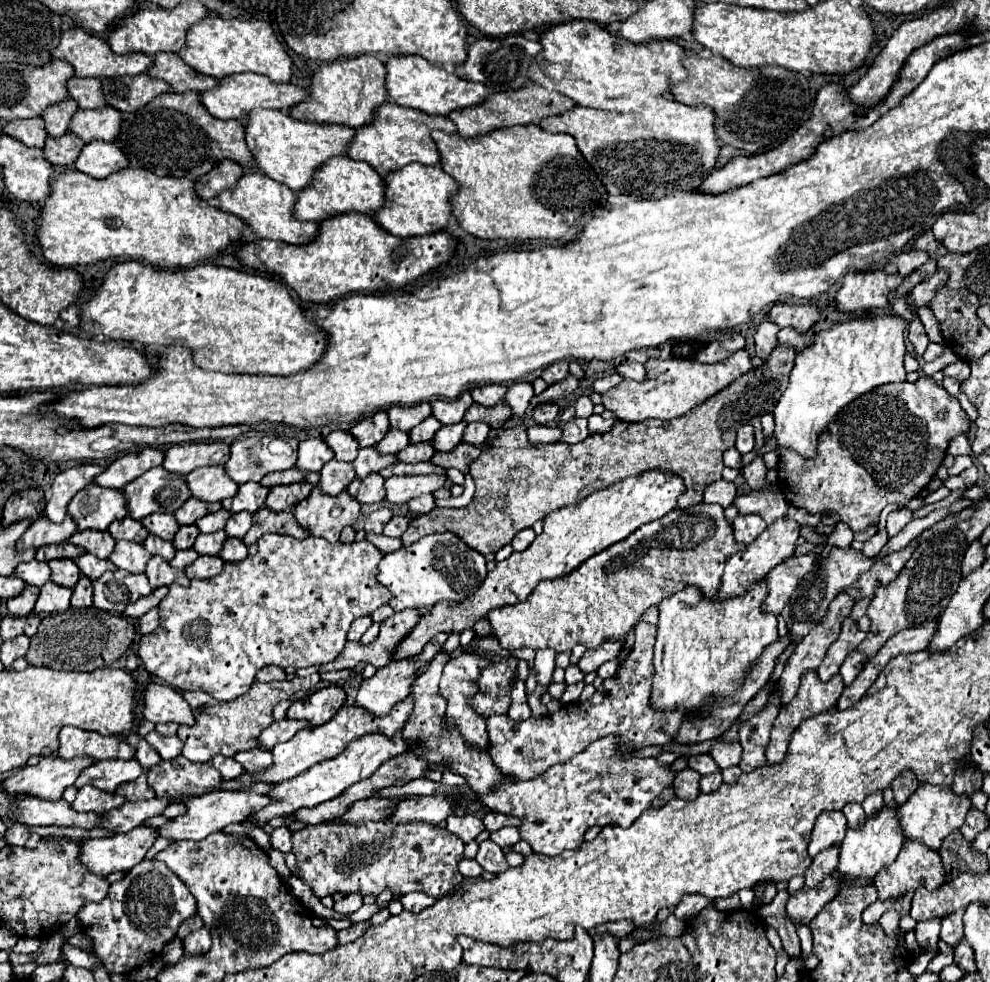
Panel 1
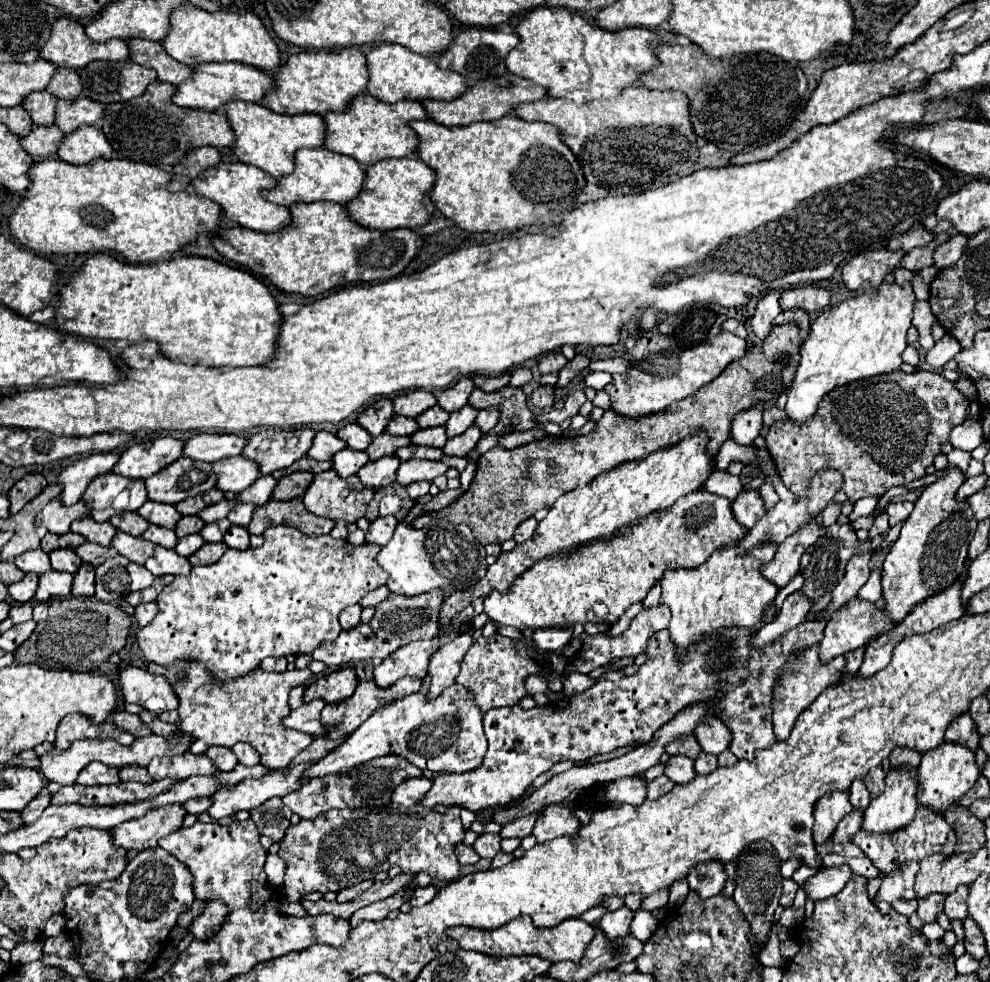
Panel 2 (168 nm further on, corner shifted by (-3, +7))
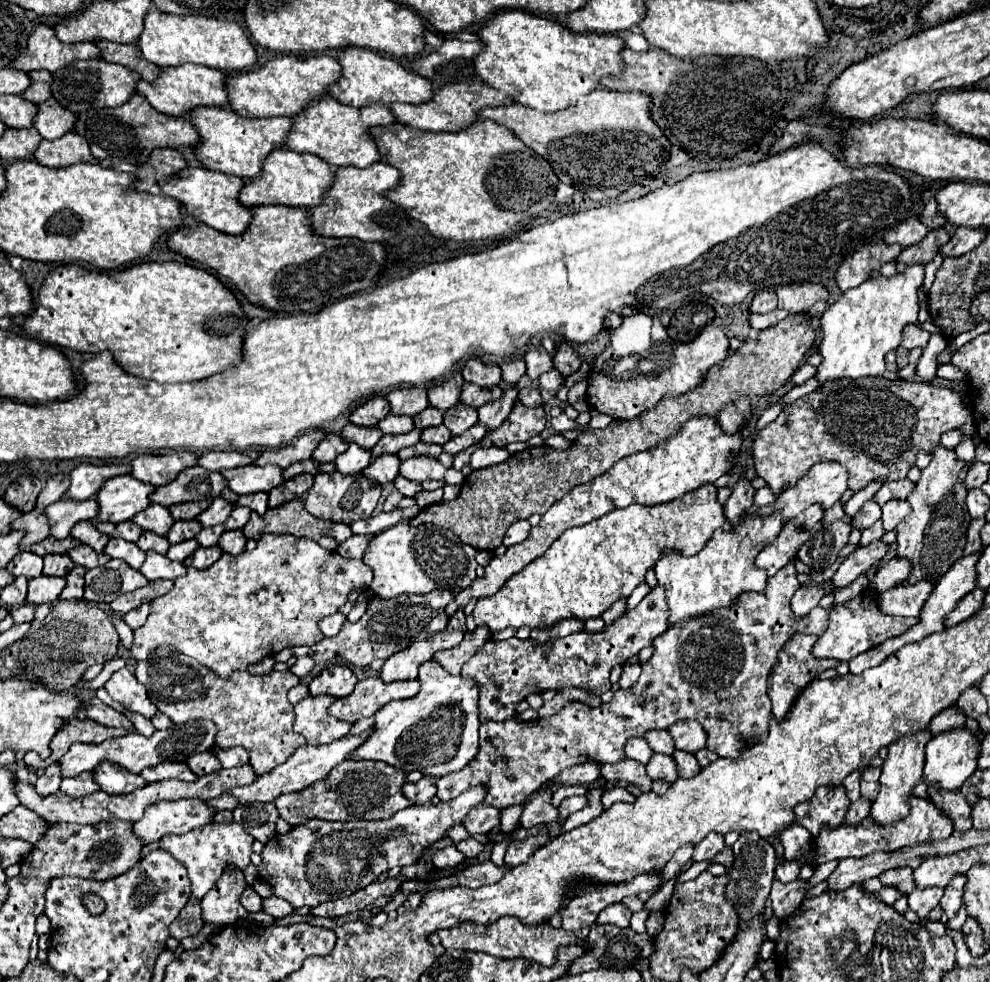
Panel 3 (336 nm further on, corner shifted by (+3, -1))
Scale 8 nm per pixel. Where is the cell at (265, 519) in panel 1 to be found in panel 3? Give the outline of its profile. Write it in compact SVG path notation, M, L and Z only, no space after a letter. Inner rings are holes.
M291 500L279 508L269 508L263 516L251 512L251 518L245 524L245 528L263 528L263 534L271 532L271 528L277 530L281 528L281 530L293 530L289 532L293 536L305 536L311 540L319 540L321 536L331 536L337 542L349 540L353 536L351 528L325 528L325 520L317 520L317 518L305 520L305 506L301 500Z

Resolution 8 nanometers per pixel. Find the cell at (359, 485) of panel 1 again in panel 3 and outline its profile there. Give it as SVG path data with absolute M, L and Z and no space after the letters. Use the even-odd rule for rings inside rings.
M385 454L385 456L379 456L377 460L373 460L365 470L363 470L363 476L367 480L373 480L377 484L387 484L387 482L393 482L399 474L399 458L395 454Z

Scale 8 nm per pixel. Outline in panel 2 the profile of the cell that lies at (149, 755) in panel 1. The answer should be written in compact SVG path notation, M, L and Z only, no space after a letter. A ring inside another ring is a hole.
M115 710L111 716L109 716L119 728L131 732L135 738L141 738L141 736L149 736L151 734L151 728L137 716L137 714L129 714L125 710Z

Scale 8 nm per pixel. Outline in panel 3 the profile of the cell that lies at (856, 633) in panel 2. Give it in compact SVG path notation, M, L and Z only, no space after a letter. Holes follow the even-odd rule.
M867 588L857 598L849 600L841 606L831 606L829 608L829 628L815 642L811 654L815 658L835 658L835 660L841 660L841 662L849 662L857 654L885 642L887 638L899 636L901 632L905 632L915 622L917 622L917 618L899 618L899 616L881 614L879 606L877 606L877 594Z

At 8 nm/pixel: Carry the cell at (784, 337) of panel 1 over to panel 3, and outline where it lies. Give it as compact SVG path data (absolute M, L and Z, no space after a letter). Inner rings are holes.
M775 310L775 312L769 312L769 314L749 314L749 324L755 330L765 330L765 328L781 322L785 316L787 316L785 310Z

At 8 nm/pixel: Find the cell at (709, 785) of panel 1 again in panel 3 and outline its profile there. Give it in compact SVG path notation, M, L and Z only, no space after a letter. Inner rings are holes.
M675 752L673 754L673 758L675 758L675 762L677 762L677 768L679 768L679 776L685 776L685 778L691 778L691 776L695 776L699 770L701 770L701 766L699 766L699 762L697 762L697 758L693 756L693 754L687 754L687 752Z

